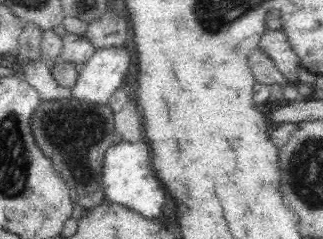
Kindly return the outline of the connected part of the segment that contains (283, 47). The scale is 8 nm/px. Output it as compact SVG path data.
M267 29L260 41L262 49L274 62L278 71L284 76L286 82L297 82L297 69L301 65L298 54L288 42L288 36L284 30Z

